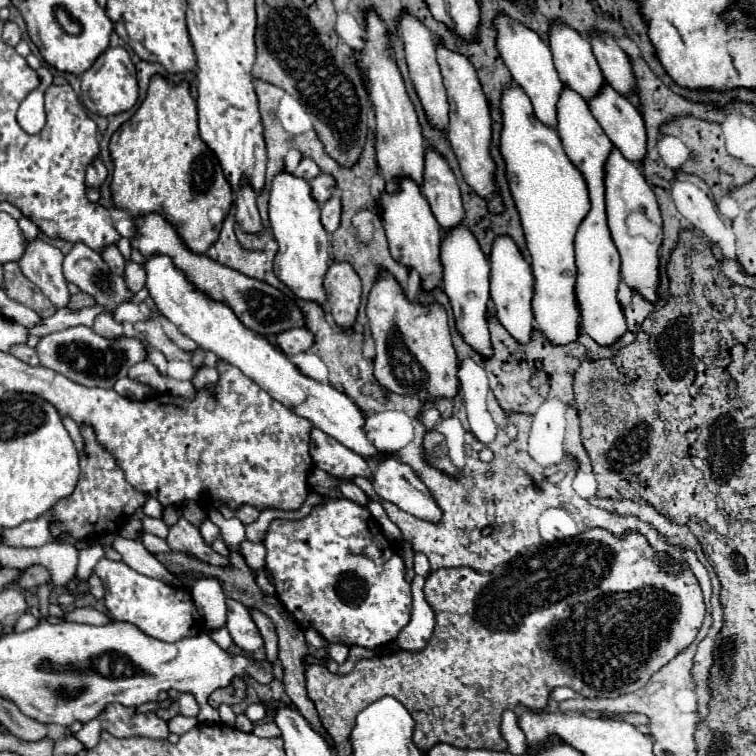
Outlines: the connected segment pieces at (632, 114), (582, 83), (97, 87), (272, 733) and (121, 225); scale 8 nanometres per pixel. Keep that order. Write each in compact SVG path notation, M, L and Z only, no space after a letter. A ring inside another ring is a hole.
M608 82L598 90L598 94L594 94L588 100L588 108L592 112L592 116L598 120L598 124L604 128L606 136L612 140L612 144L624 154L624 158L628 160L642 160L646 156L646 128L644 128L644 120L642 114L638 112L638 108L620 92L616 92Z
M554 20L550 24L548 32L550 32L548 46L550 46L552 58L554 58L554 66L560 74L560 80L564 84L568 84L572 90L576 90L580 96L584 96L584 100L588 100L588 96L592 96L592 92L596 92L596 88L600 88L600 84L604 84L604 76L592 54L590 40L560 20Z
M108 48L80 77L81 99L84 106L98 116L114 116L130 110L138 100L138 82L134 64L124 48Z
M274 722L255 725L252 732L261 738L278 737L281 735L280 730Z
M124 218L124 220L116 222L114 228L116 228L124 238L128 238L128 240L138 238L138 230L136 230L136 226L134 226L134 220L130 220L130 218Z

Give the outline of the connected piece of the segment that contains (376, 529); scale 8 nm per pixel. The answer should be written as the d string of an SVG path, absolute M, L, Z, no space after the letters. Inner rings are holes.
M326 498L322 506L316 506L304 520L292 522L292 520L274 520L266 532L264 538L264 546L268 550L266 554L266 566L272 572L274 580L276 580L276 596L280 598L280 602L284 604L284 608L294 616L294 620L302 626L302 628L314 628L318 634L322 634L330 644L346 644L346 646L364 646L364 648L380 648L392 640L398 638L398 634L402 632L402 628L410 622L410 610L412 610L412 592L410 592L410 584L406 582L406 568L402 558L396 554L394 546L384 538L380 524L376 524L376 520L372 518L372 514L368 512L368 508L362 508L358 504L354 504L352 500L332 500Z

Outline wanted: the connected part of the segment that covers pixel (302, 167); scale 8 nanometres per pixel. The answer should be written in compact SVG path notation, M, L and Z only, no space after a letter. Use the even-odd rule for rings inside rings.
M302 158L302 162L294 170L294 174L296 176L304 176L306 180L312 180L312 178L316 178L320 174L320 168L318 168L318 164L312 158Z

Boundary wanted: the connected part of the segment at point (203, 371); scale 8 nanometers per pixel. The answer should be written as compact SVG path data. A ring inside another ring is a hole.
M200 366L192 378L192 384L196 388L204 388L204 384L216 384L216 368L210 368L210 366Z

